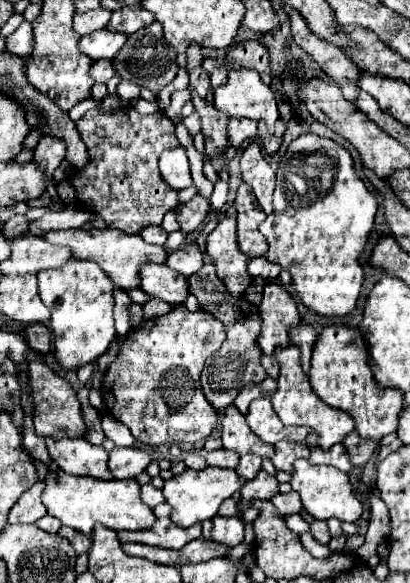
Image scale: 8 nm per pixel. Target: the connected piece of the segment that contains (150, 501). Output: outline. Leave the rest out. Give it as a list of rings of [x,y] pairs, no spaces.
[[[146,483],[146,485],[140,487],[140,495],[142,495],[142,501],[144,501],[148,507],[156,507],[158,503],[164,503],[164,501],[166,501],[164,495],[162,495],[162,491],[156,489],[156,487],[152,487],[150,483]]]

